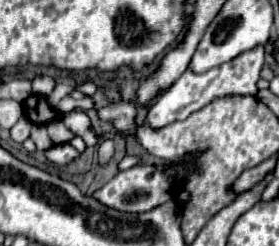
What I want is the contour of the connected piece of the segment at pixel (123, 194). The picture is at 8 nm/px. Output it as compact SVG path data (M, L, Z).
M136 165L120 171L94 197L116 211L142 213L170 201L170 179L153 165Z

